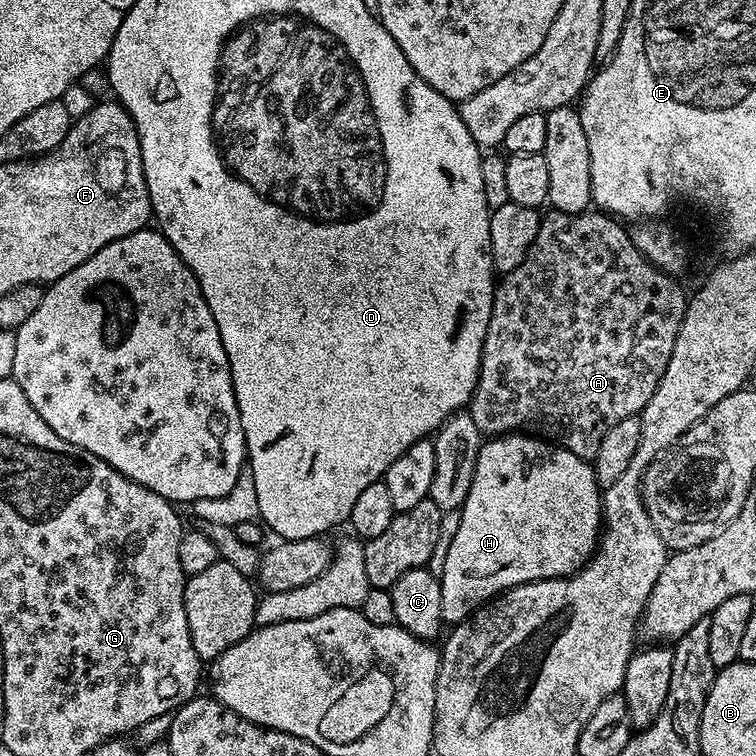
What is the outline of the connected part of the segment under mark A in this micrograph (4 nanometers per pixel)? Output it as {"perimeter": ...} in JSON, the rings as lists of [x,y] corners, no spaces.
{"perimeter":[[[555,210],[549,213],[549,216],[545,215],[541,219],[538,238],[534,238],[527,256],[514,270],[503,273],[501,280],[504,281],[495,285],[490,326],[486,330],[482,346],[480,373],[472,395],[471,407],[500,408],[501,433],[516,434],[523,430],[528,434],[539,434],[543,439],[570,450],[570,454],[578,454],[578,458],[590,462],[598,454],[598,446],[602,438],[606,438],[606,432],[624,418],[639,417],[646,402],[650,402],[650,394],[654,394],[666,370],[666,362],[670,362],[670,354],[674,354],[674,342],[678,338],[686,307],[686,292],[684,296],[683,290],[672,281],[675,279],[669,273],[656,268],[640,253],[638,246],[634,246],[629,229],[619,219],[599,210],[580,212],[576,216]]]}

